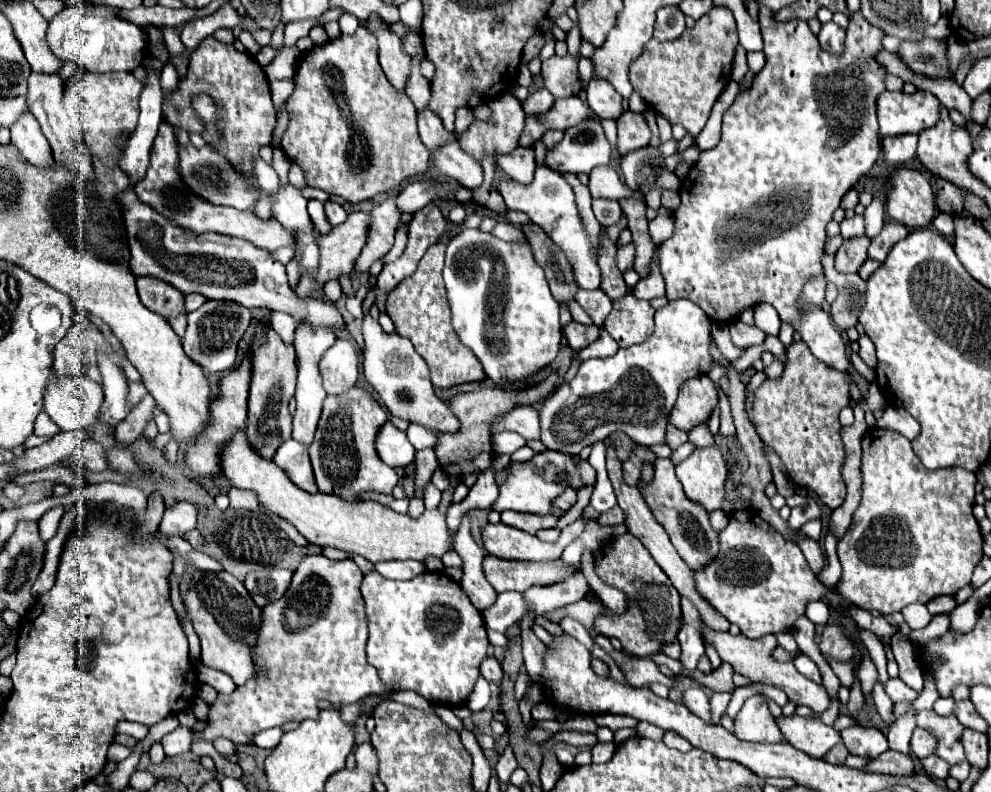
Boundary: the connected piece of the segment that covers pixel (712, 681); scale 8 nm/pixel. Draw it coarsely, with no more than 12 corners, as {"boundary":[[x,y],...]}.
{"boundary":[[722,663],[720,669],[704,675],[694,671],[692,679],[700,685],[724,693],[732,693],[734,671]]}

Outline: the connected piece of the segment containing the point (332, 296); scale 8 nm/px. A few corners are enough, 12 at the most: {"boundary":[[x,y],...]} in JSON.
{"boundary":[[338,280],[326,282],[323,291],[333,303],[343,295]]}

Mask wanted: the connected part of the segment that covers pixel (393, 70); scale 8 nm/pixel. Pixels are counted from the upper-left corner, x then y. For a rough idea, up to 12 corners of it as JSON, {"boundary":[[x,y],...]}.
{"boundary":[[378,15],[368,29],[380,45],[380,65],[386,79],[402,93],[410,77],[410,59],[400,37],[388,31]]}

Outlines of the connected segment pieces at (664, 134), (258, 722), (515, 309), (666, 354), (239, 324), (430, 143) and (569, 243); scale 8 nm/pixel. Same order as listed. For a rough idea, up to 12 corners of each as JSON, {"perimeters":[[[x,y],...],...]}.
{"perimeters":[[[654,111],[658,129],[660,129],[660,139],[668,141],[672,133],[670,121],[666,117]],[[306,555],[262,609],[260,673],[208,707],[252,745],[386,691],[354,561]],[[466,229],[442,271],[452,327],[496,385],[560,351],[530,243]],[[692,301],[542,403],[540,441],[578,455],[624,431],[666,443],[680,385],[706,375],[710,319]],[[240,303],[188,315],[186,355],[208,373],[234,365],[250,321]],[[428,109],[418,115],[422,143],[438,151],[444,143],[456,141],[442,121]],[[538,167],[522,185],[498,179],[508,209],[524,211],[566,253],[580,289],[600,267],[562,173]]]}

